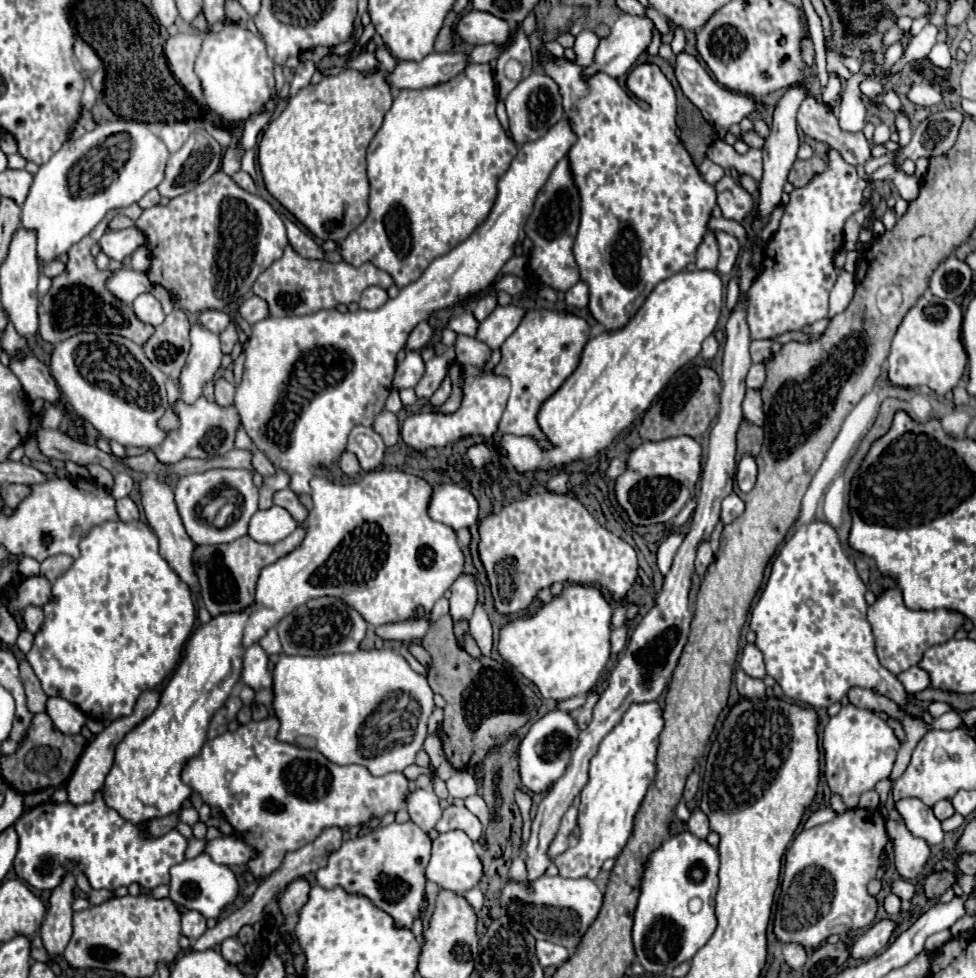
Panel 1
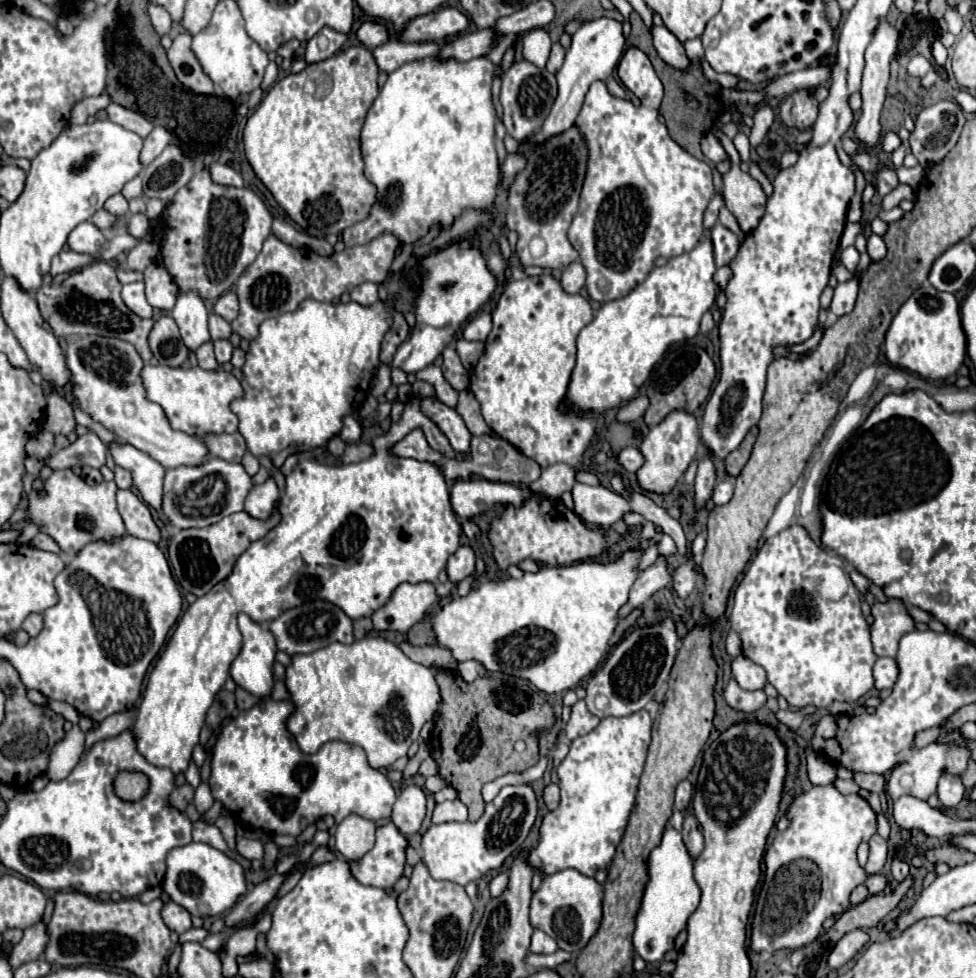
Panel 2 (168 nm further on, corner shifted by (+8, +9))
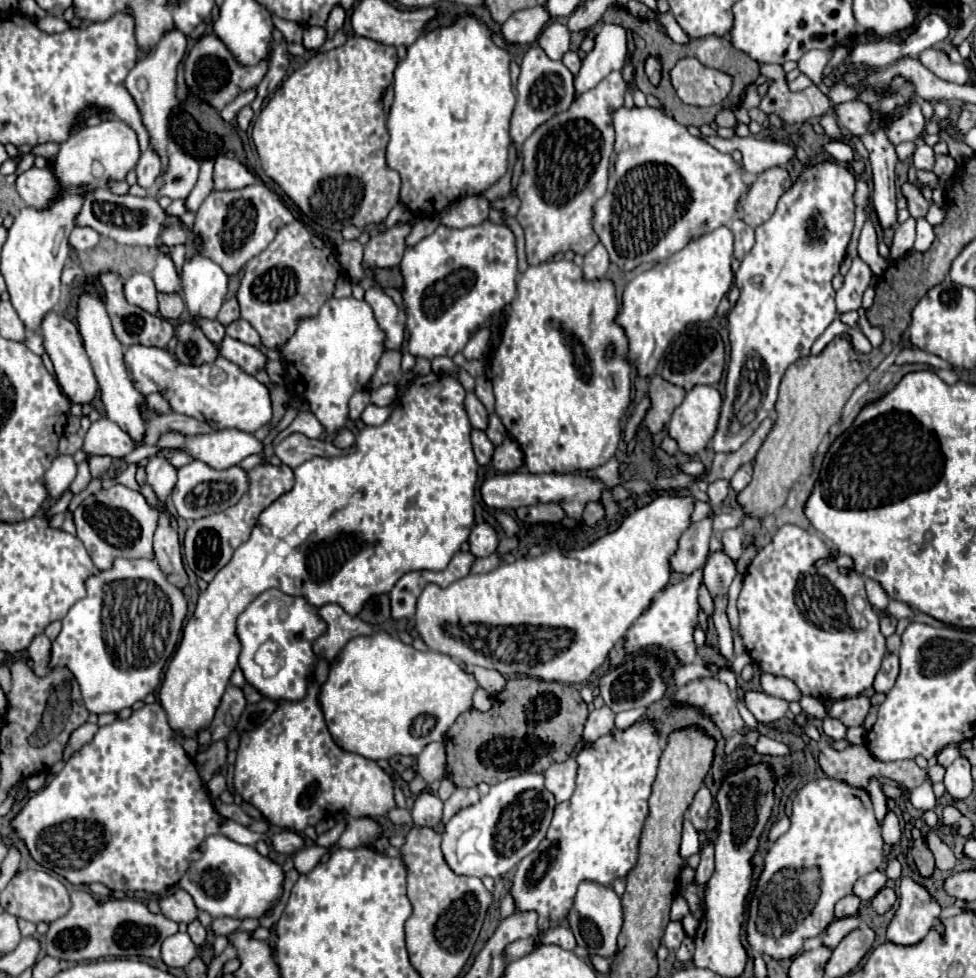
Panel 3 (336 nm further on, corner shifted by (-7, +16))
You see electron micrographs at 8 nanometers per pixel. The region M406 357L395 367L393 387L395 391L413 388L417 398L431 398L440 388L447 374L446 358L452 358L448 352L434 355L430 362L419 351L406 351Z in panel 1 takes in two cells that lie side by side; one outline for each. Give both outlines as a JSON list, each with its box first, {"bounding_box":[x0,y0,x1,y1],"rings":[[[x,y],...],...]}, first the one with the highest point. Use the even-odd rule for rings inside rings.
[{"bounding_box":[393,351,425,391],"rings":[[[406,351],[406,357],[395,367],[393,387],[395,391],[415,388],[425,374],[425,359],[419,351]]]},{"bounding_box":[414,352,452,399],"rings":[[[445,352],[434,355],[430,362],[425,361],[425,374],[414,388],[417,398],[429,399],[440,388],[442,381],[448,376],[446,358],[452,358],[452,356]]]}]

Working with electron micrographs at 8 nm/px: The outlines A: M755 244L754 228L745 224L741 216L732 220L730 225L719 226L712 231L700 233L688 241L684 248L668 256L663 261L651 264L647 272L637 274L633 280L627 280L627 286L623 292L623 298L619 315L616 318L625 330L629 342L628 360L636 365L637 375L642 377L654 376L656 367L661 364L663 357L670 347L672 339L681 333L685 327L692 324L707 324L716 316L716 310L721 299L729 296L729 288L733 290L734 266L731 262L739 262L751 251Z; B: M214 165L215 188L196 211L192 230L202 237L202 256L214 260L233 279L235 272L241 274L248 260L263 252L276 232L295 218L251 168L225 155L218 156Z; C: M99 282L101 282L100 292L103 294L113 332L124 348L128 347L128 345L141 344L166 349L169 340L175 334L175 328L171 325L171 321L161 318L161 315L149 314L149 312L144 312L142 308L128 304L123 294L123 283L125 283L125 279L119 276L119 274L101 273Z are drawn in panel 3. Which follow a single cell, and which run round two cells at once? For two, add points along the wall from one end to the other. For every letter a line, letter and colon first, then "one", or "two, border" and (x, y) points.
A: two, border (729, 226), (733, 234), (733, 258), (735, 261)
B: two, border (258, 180), (238, 189), (214, 189)
C: one

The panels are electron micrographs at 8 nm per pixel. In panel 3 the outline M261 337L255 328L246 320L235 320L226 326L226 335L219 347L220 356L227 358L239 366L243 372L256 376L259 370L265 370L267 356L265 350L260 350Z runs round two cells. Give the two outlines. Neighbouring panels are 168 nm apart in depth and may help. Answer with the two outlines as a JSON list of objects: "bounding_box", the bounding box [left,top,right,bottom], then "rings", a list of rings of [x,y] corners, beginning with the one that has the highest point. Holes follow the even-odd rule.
[{"bounding_box":[226,319,262,346],"rings":[[[240,319],[231,322],[229,326],[226,326],[226,335],[239,340],[239,342],[250,344],[250,346],[262,345],[261,337],[246,320]]]},{"bounding_box":[219,335,267,376],"rings":[[[225,335],[219,347],[220,356],[227,358],[239,366],[243,372],[250,376],[256,376],[259,370],[265,370],[267,364],[267,356],[265,350],[260,350],[256,346],[250,346],[244,342],[239,342],[235,338]]]}]

